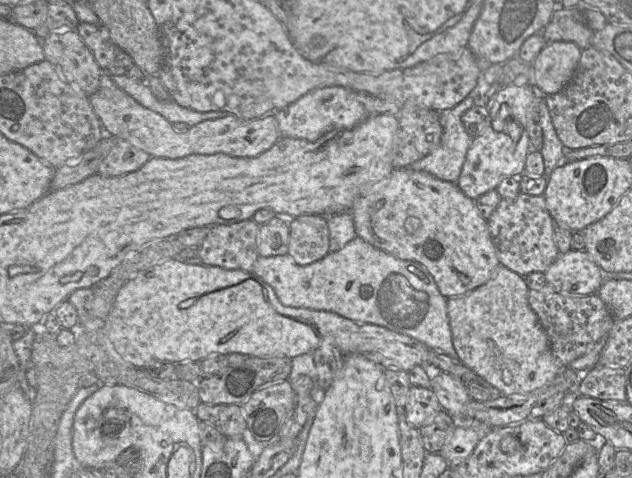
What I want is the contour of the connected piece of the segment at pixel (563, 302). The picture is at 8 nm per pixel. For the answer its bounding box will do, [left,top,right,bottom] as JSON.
[529,284,615,369]

